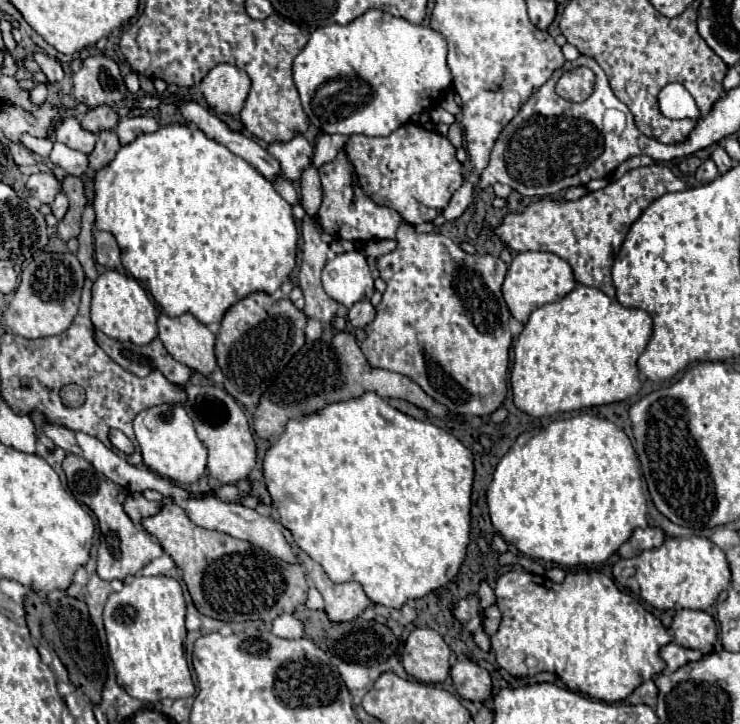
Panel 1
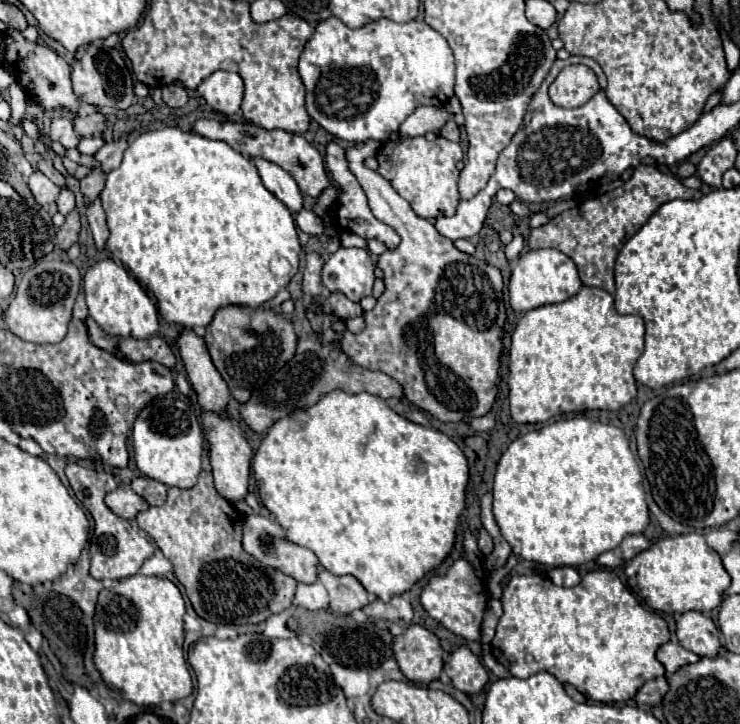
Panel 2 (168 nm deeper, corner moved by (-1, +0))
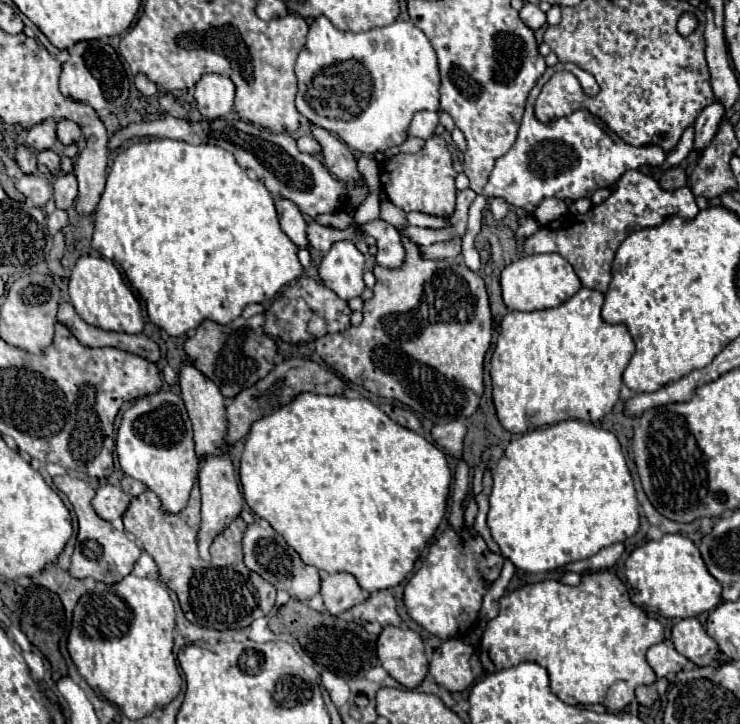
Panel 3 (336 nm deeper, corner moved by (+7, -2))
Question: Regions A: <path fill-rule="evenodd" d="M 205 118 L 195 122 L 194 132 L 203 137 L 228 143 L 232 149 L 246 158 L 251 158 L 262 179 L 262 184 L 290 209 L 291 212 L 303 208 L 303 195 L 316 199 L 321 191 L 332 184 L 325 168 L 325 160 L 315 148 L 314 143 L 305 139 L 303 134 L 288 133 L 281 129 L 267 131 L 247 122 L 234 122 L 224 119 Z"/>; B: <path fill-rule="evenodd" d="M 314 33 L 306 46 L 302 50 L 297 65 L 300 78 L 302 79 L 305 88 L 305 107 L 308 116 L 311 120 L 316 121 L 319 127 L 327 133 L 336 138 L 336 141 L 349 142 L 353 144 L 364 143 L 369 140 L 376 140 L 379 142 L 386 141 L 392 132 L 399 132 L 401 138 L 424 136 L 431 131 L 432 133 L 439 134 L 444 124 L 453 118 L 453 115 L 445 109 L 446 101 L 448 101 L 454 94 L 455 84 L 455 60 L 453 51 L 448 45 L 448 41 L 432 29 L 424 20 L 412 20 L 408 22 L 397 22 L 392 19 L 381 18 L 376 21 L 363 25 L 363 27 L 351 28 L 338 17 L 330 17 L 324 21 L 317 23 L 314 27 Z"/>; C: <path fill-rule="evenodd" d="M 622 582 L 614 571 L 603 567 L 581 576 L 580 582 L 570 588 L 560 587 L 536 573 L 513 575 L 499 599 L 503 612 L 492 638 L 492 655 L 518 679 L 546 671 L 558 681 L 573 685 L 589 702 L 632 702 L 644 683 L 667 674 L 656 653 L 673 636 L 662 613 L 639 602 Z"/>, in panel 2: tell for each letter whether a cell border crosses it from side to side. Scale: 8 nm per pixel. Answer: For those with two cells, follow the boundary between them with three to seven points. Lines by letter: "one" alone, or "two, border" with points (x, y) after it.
A: two, border (251, 158), (259, 155), (275, 162), (291, 176), (301, 194)
B: two, border (443, 106), (418, 106), (399, 125), (398, 131)
C: one

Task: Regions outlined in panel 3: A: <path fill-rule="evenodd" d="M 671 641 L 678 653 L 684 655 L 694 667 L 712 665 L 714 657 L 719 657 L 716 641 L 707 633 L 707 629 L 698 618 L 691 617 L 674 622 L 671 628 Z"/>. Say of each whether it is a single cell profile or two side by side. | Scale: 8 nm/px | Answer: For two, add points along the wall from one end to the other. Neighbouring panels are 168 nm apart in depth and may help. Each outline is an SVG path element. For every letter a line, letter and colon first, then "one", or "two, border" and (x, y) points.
A: one

